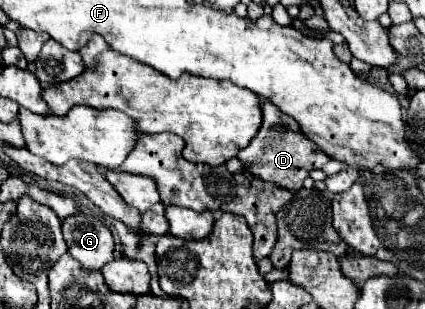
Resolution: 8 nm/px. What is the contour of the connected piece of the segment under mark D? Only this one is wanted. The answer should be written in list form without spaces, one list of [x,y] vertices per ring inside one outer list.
[[[263,99],[261,111],[263,111],[263,123],[257,135],[251,139],[251,143],[245,149],[239,151],[237,157],[247,173],[267,183],[275,183],[277,187],[287,189],[291,193],[299,191],[303,187],[303,181],[309,177],[309,173],[313,169],[321,169],[331,157],[325,151],[321,151],[321,147],[315,147],[315,143],[311,143],[311,139],[307,139],[307,135],[299,131],[299,123],[295,123],[295,119],[279,111],[271,103],[271,99]]]

